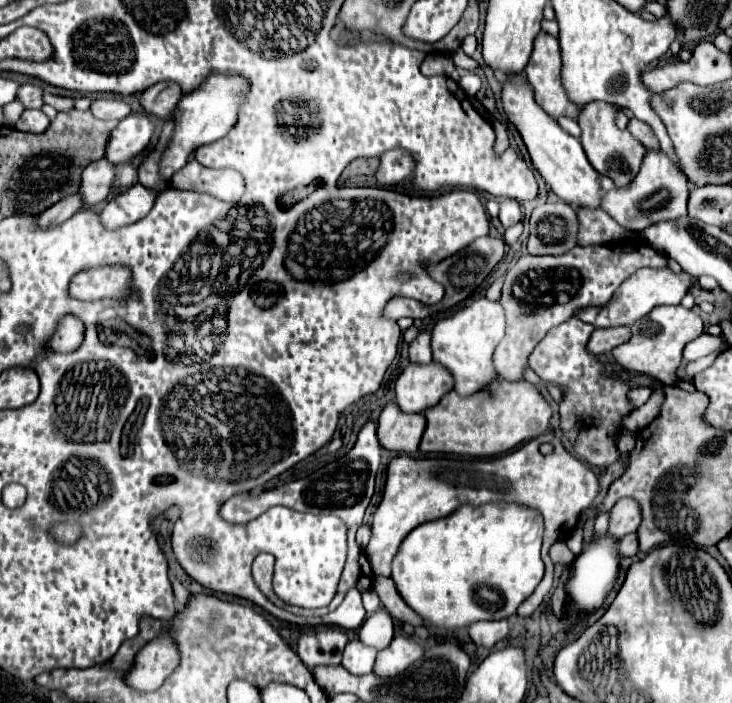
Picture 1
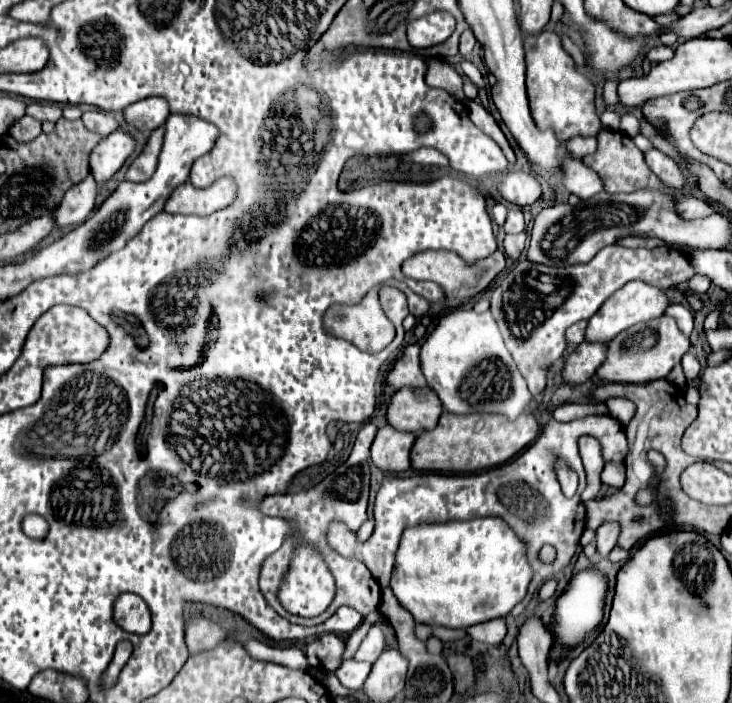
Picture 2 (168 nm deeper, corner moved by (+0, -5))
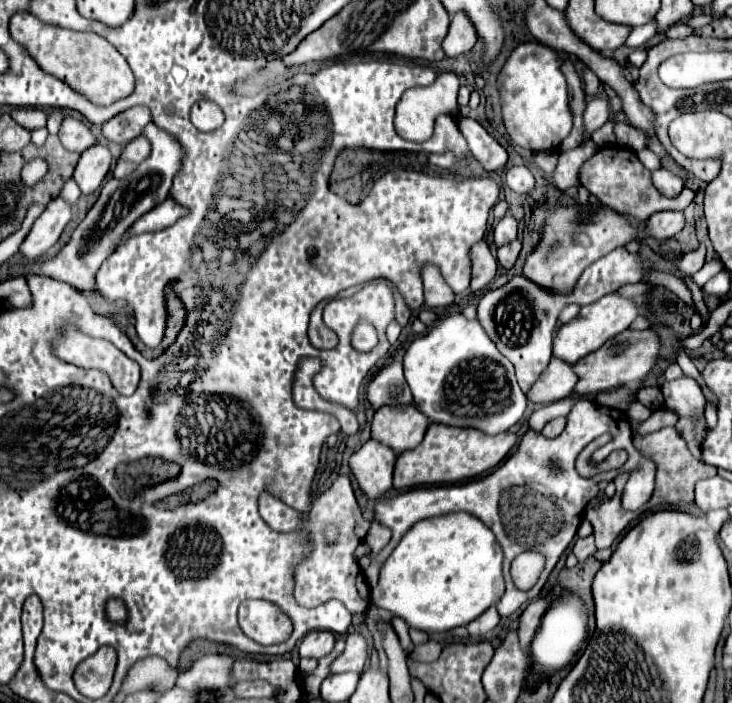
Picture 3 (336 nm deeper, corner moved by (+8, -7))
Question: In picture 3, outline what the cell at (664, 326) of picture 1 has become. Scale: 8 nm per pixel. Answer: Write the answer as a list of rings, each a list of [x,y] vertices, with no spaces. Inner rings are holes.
[[[626,329],[624,333],[608,339],[608,343],[604,343],[604,347],[586,355],[584,359],[580,359],[574,365],[574,371],[578,373],[578,383],[574,387],[574,393],[580,397],[588,397],[588,395],[596,395],[600,391],[624,387],[630,381],[642,381],[656,367],[660,347],[662,347],[660,335],[654,329],[646,329],[646,331]]]

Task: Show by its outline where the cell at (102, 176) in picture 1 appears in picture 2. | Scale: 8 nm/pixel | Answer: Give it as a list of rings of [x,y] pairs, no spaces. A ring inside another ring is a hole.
[[[90,175],[80,185],[68,189],[68,193],[62,197],[60,205],[52,213],[54,225],[56,227],[80,225],[94,209],[94,199],[96,199],[96,181]]]

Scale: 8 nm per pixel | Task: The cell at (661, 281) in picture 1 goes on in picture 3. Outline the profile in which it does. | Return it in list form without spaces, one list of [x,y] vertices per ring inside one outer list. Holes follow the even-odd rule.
[[[608,293],[602,299],[598,299],[596,303],[582,307],[576,319],[572,319],[570,323],[558,329],[556,339],[554,339],[554,355],[568,363],[576,363],[584,355],[602,347],[610,337],[626,331],[638,315],[640,315],[640,307],[632,299],[626,299],[618,293]]]

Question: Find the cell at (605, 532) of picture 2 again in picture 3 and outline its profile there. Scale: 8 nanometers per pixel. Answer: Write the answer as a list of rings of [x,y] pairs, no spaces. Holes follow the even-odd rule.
[[[584,537],[584,539],[576,539],[574,543],[574,555],[578,557],[578,561],[586,561],[590,555],[596,553],[596,545],[594,545],[594,537]]]

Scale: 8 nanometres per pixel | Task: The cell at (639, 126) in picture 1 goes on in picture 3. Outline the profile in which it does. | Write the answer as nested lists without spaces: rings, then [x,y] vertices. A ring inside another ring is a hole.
[[[660,167],[656,171],[652,171],[652,183],[658,187],[658,191],[666,197],[676,197],[682,187],[684,187],[684,181],[676,175],[672,175],[672,171]]]

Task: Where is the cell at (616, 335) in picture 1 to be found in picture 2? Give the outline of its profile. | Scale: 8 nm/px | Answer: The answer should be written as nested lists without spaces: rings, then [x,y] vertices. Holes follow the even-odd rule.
[[[586,341],[580,343],[564,359],[562,381],[568,385],[586,383],[596,373],[596,369],[602,365],[604,357],[606,357],[604,343],[586,343]]]

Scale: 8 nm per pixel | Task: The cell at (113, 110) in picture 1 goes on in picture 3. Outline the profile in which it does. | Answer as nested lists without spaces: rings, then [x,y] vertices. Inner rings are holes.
[[[66,117],[62,121],[58,137],[68,151],[78,151],[78,153],[86,151],[96,143],[96,137],[92,135],[92,131],[80,119],[74,119],[74,117]]]

